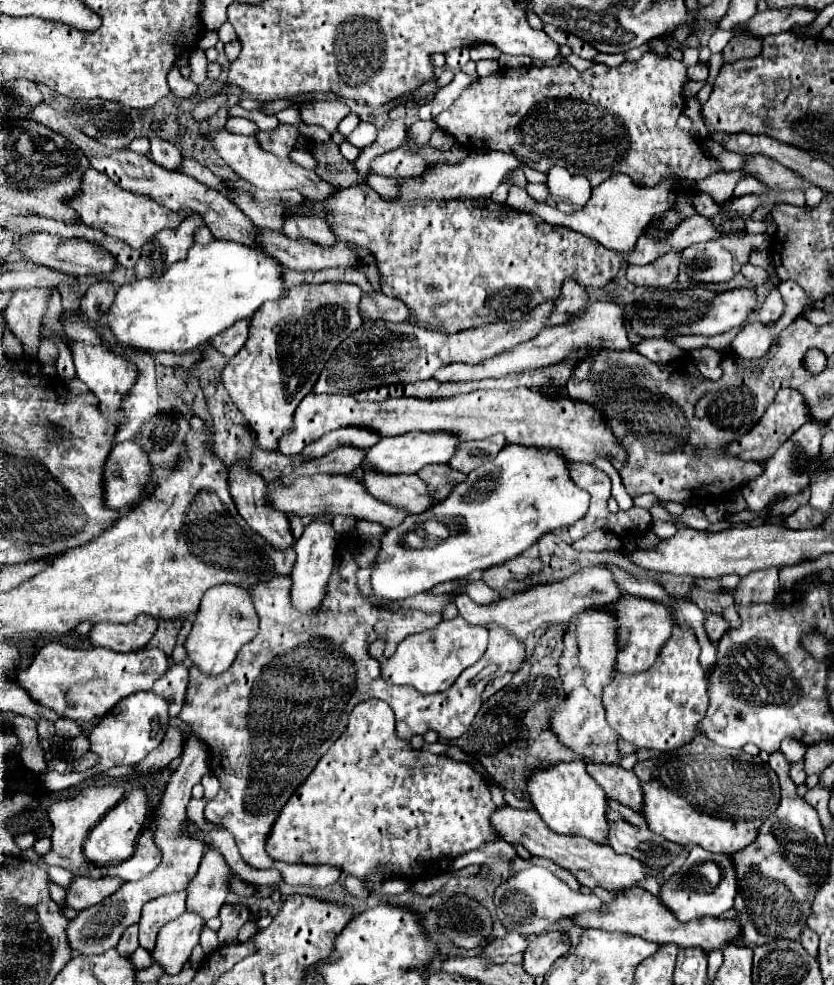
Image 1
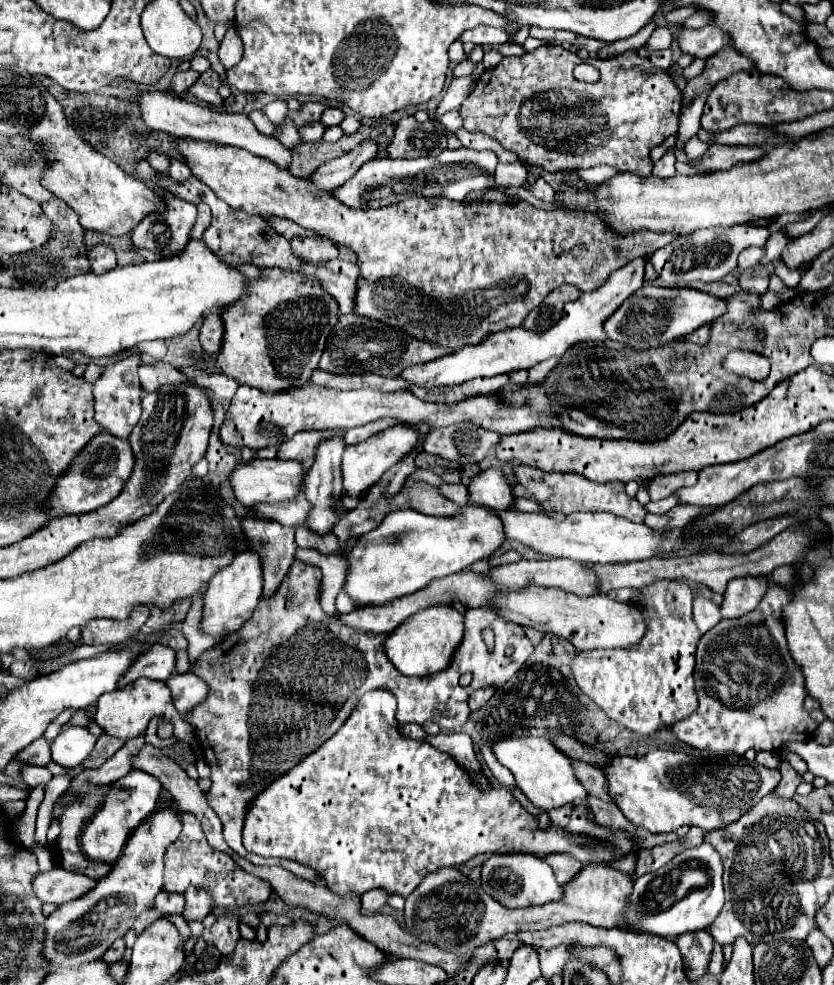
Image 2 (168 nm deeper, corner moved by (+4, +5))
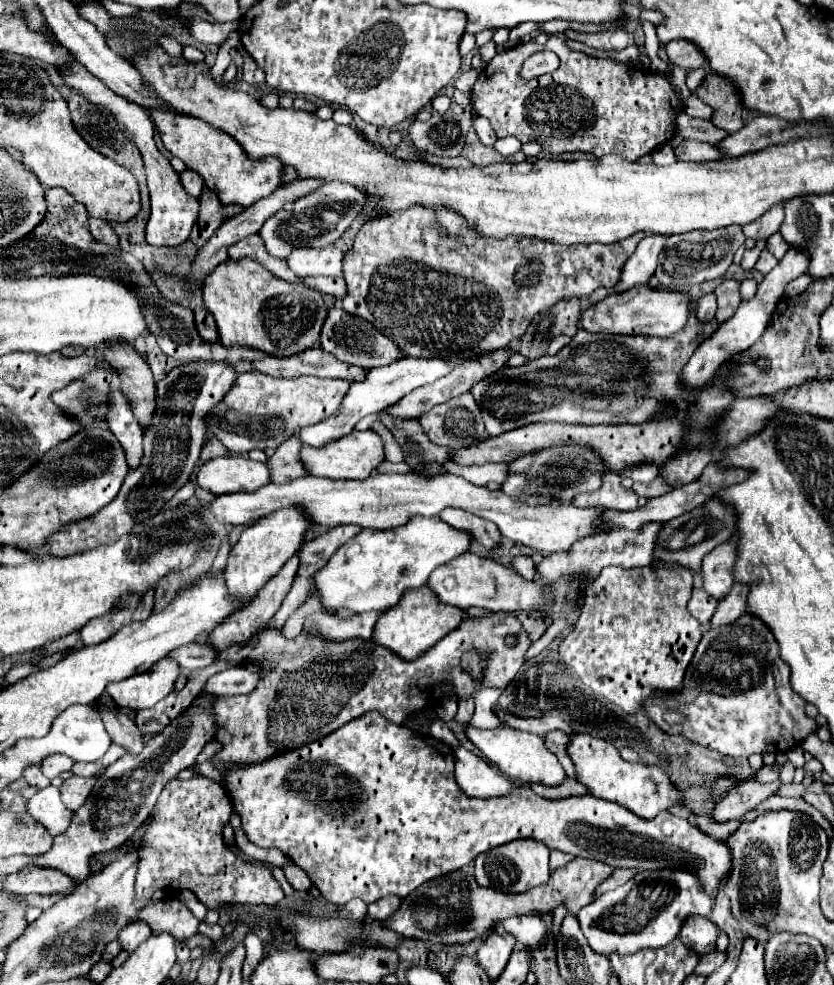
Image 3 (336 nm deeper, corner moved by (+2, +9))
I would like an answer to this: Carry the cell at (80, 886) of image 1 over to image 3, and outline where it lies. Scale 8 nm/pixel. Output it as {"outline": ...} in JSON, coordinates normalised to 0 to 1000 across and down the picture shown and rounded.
{"outline":[[[32,879],[20,887],[8,887],[4,893],[6,904],[18,908],[66,908],[90,899],[90,895],[71,883]]]}

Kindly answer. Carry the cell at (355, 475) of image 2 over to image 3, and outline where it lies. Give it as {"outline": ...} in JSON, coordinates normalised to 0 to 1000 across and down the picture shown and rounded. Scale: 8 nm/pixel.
{"outline":[[[423,437],[416,443],[409,443],[406,447],[397,447],[392,451],[387,451],[385,455],[363,451],[359,463],[363,467],[368,481],[399,485],[399,487],[435,487],[445,481],[445,477],[450,477],[462,467],[457,445],[442,437],[438,437],[438,439]]]}

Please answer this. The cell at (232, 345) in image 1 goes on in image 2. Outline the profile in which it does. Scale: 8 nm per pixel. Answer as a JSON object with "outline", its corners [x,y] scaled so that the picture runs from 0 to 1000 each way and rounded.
{"outline":[[[251,319],[246,321],[243,325],[243,331],[241,331],[241,351],[248,359],[253,361],[260,361],[263,353],[265,353],[265,345],[267,345],[267,325],[265,325],[265,319]]]}

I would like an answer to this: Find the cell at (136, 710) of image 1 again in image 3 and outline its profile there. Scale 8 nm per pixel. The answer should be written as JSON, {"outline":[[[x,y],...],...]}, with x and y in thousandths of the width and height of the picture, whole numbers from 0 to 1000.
{"outline":[[[195,668],[191,674],[183,674],[167,686],[157,686],[143,694],[131,694],[128,703],[143,717],[155,717],[159,721],[183,719],[193,709],[207,703],[212,686],[215,674],[210,674],[210,670]]]}

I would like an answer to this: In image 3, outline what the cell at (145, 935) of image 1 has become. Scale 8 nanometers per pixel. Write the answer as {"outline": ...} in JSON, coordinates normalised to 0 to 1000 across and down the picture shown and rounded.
{"outline":[[[157,936],[145,942],[143,946],[143,956],[150,966],[159,966],[171,954],[181,950],[181,942],[174,936]]]}

